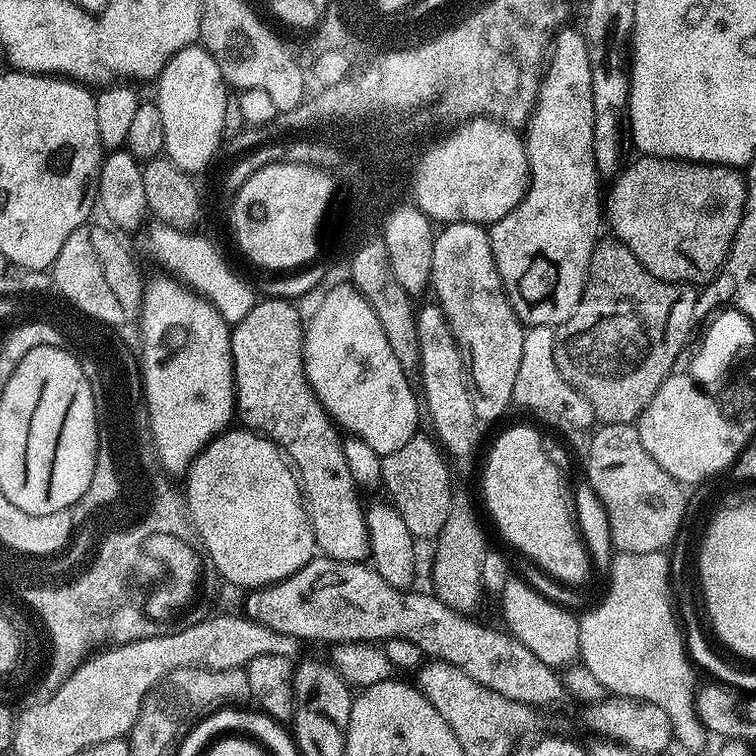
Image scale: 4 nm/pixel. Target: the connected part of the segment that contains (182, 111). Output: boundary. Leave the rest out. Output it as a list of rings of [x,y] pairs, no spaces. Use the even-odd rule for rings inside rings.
[[[202,46],[183,48],[164,63],[158,77],[154,103],[162,110],[162,126],[166,126],[164,152],[169,160],[189,174],[200,172],[220,151],[223,119],[230,93],[224,75],[214,58]]]

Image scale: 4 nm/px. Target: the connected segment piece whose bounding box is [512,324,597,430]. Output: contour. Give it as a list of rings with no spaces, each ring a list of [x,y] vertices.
[[[533,324],[522,338],[522,363],[518,366],[518,379],[514,382],[512,403],[518,409],[537,412],[540,416],[549,416],[557,425],[566,423],[569,426],[591,429],[597,423],[594,406],[558,374],[558,366],[554,362],[555,331],[541,324]]]

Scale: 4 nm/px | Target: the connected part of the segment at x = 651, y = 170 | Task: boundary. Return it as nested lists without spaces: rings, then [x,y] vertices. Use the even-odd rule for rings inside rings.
[[[641,155],[640,160],[636,160],[632,165],[621,167],[615,173],[612,185],[607,185],[606,195],[602,200],[602,216],[606,221],[608,228],[613,237],[619,240],[620,243],[626,245],[634,254],[634,258],[638,258],[638,262],[642,262],[642,266],[646,266],[646,270],[650,270],[650,274],[654,274],[654,278],[659,280],[668,280],[672,284],[691,284],[693,286],[703,286],[716,277],[717,272],[724,264],[724,260],[728,256],[728,248],[732,244],[734,234],[738,230],[738,226],[742,222],[742,214],[744,213],[744,203],[742,198],[746,198],[746,194],[730,194],[724,196],[720,194],[720,188],[724,188],[724,172],[722,172],[722,164],[693,164],[686,160],[663,160],[657,156]]]

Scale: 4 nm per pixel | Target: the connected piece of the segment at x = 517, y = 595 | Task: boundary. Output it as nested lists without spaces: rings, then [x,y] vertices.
[[[513,578],[504,584],[504,620],[507,631],[526,650],[530,650],[557,670],[567,669],[580,660],[580,622],[575,611],[548,600],[527,582]]]

